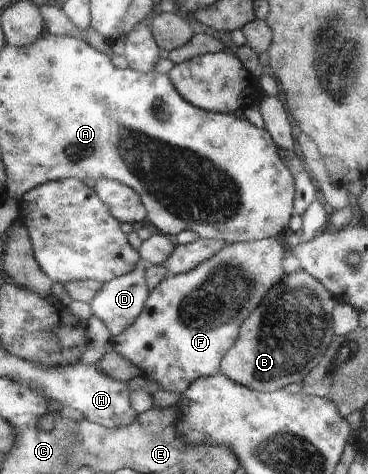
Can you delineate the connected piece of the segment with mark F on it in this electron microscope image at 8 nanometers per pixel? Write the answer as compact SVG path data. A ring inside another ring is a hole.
M275 238L236 241L222 248L218 254L214 254L212 260L204 262L192 272L167 278L153 290L145 312L142 312L134 326L114 338L116 352L138 364L144 370L143 375L155 380L163 390L178 392L183 396L198 378L219 373L222 359L235 346L244 320L286 273L282 266L284 258L285 250Z

